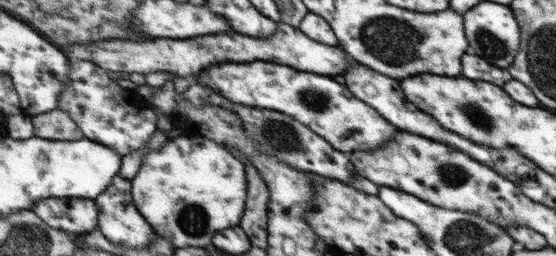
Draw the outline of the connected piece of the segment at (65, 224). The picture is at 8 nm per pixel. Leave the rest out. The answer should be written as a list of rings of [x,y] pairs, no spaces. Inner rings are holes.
[[[52,197],[36,203],[31,211],[42,217],[51,228],[73,236],[92,232],[99,225],[99,207],[92,199]]]

